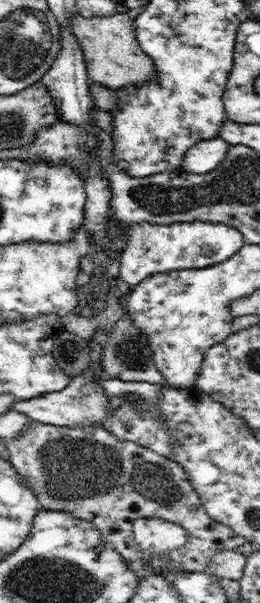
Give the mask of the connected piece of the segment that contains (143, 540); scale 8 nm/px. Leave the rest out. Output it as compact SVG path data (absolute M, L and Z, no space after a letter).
M140 517L134 521L132 527L135 543L146 551L148 555L169 555L173 549L185 546L189 537L187 529L178 523L161 519L159 517Z

